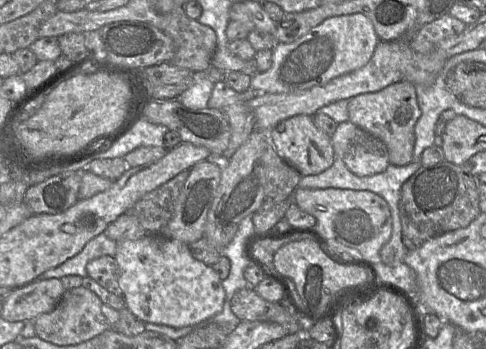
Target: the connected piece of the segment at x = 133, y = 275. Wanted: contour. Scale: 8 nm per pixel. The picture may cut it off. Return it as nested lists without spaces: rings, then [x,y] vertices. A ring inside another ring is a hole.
[[[147,233],[137,240],[117,242],[114,258],[120,269],[119,285],[125,305],[143,322],[182,328],[209,321],[223,309],[226,294],[222,280],[211,266],[192,256],[189,244]]]

